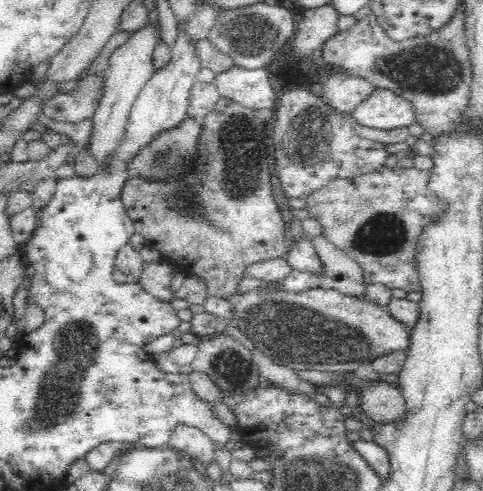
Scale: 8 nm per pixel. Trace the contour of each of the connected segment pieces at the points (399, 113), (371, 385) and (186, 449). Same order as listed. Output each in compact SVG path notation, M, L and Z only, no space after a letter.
M374 89L374 92L360 102L349 113L360 125L382 130L392 130L414 123L412 104L408 99L388 89Z
M348 373L342 380L333 379L333 382L343 383L342 388L346 393L353 390L360 393L358 398L360 409L376 423L404 422L406 403L398 386L386 381L360 379L354 373Z
M177 425L169 440L169 447L179 449L182 453L203 462L206 468L214 462L215 448L203 430L192 425Z

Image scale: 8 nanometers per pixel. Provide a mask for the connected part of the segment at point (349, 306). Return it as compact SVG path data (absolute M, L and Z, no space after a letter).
M264 284L263 287L244 288L244 292L235 292L230 298L229 312L232 318L229 319L232 328L236 328L236 332L244 333L251 342L259 347L260 352L265 354L272 362L276 364L299 370L322 370L326 372L353 372L364 362L371 363L378 356L384 356L388 352L396 352L396 350L407 351L409 347L408 328L402 324L402 321L396 320L392 313L386 311L384 307L376 305L376 303L368 301L368 299L360 299L358 297L340 293L334 289L324 289L320 287L306 288L300 290L290 290L284 287L284 284Z

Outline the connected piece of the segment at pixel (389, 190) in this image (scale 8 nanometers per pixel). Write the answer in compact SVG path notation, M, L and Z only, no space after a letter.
M384 165L360 176L332 179L302 199L322 226L321 234L360 265L366 283L422 292L415 259L418 242L424 230L439 222L448 208L428 187L430 176L428 170Z

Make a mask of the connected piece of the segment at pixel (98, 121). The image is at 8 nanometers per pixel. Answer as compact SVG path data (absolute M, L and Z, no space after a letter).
M146 23L140 30L131 33L131 37L123 46L114 50L110 56L110 68L106 71L106 86L99 107L91 116L93 127L87 142L87 152L93 159L101 163L113 152L117 142L124 136L128 114L136 100L137 93L155 73L153 55L158 42L158 31L154 25Z

